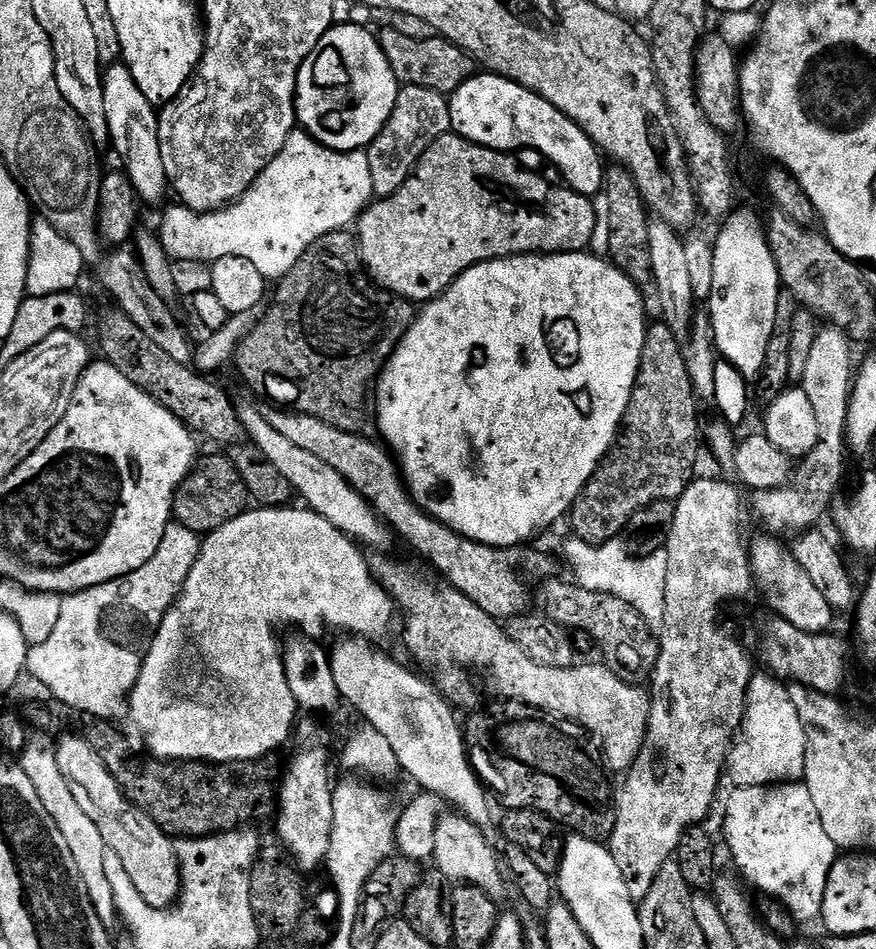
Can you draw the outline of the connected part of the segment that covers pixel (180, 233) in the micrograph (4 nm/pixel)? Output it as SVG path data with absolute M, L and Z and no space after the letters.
M293 130L288 135L286 146L277 156L274 157L270 163L264 167L264 172L260 177L244 191L243 196L239 200L231 203L226 208L217 208L215 212L196 212L193 208L186 208L183 206L175 206L164 216L164 221L160 224L158 235L162 246L166 250L166 254L171 256L173 261L185 259L189 262L198 262L211 265L212 261L218 258L246 258L246 262L254 262L254 266L258 270L258 274L264 276L265 281L279 282L284 279L285 274L296 267L296 264L302 258L302 254L306 254L306 250L314 242L318 242L318 238L322 238L331 232L338 232L347 229L359 217L360 213L368 207L370 201L373 199L374 193L372 190L372 183L370 182L370 162L368 161L367 151L361 150L359 152L335 152L332 148L327 148L319 144L313 136L308 135L303 130Z

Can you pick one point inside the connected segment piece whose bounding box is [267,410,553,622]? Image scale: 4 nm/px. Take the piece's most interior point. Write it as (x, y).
(487, 576)

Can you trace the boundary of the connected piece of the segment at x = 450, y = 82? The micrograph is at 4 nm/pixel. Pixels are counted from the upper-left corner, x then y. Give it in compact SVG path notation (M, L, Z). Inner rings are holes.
M384 26L378 32L380 49L386 54L386 62L390 62L390 70L394 70L401 85L426 86L426 90L434 90L451 94L458 90L471 76L477 75L478 65L468 53L457 44L451 44L439 34L430 38L406 38L406 34L398 34L398 30Z

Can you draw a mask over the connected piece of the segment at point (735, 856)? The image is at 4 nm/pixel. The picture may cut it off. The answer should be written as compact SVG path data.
M804 782L777 784L763 788L731 789L732 797L728 800L728 813L724 816L724 840L732 851L732 860L737 864L739 875L749 885L761 888L773 901L779 902L788 909L788 913L797 922L816 920L822 910L822 898L826 894L826 882L830 870L838 859L837 846L830 840L822 819L818 816L817 807Z

